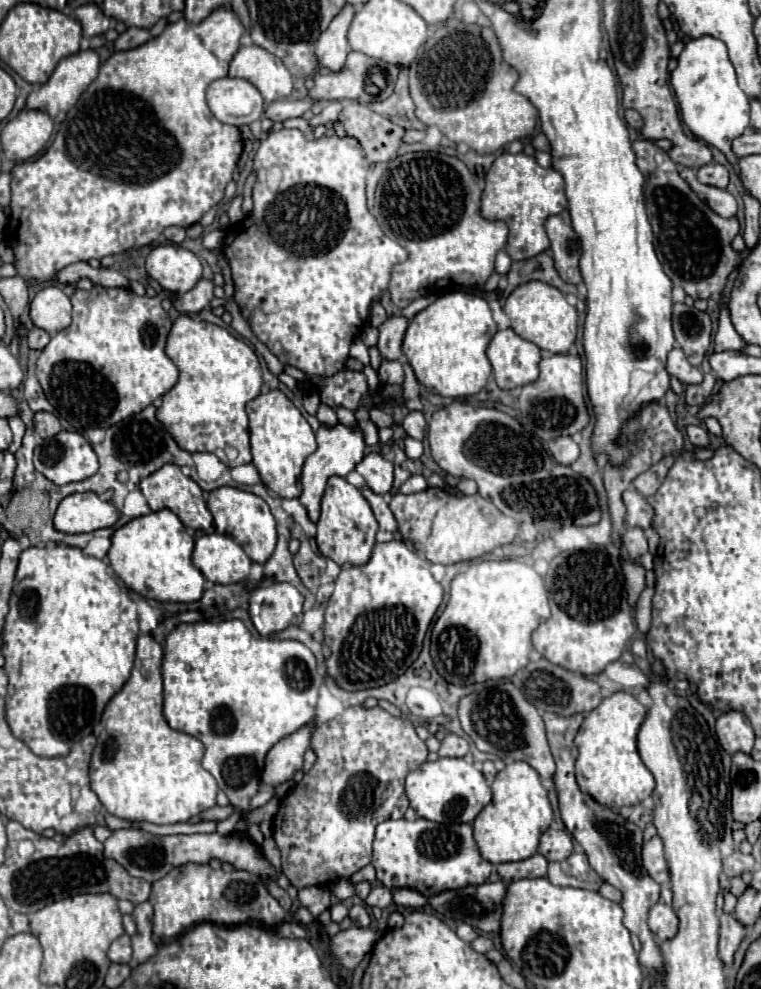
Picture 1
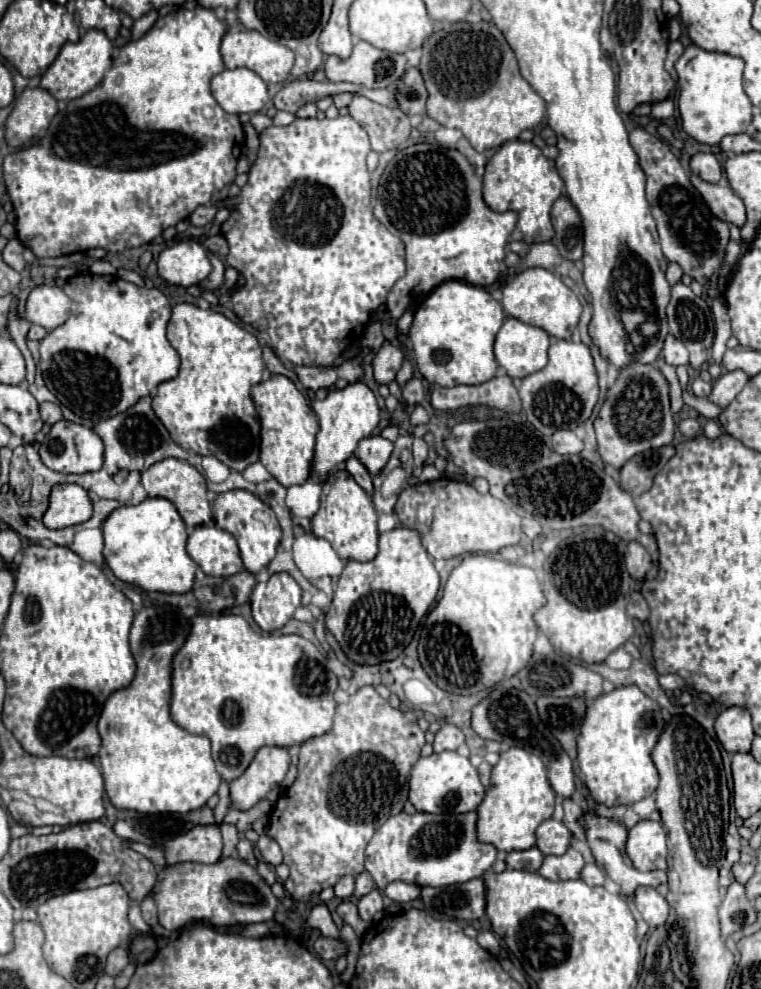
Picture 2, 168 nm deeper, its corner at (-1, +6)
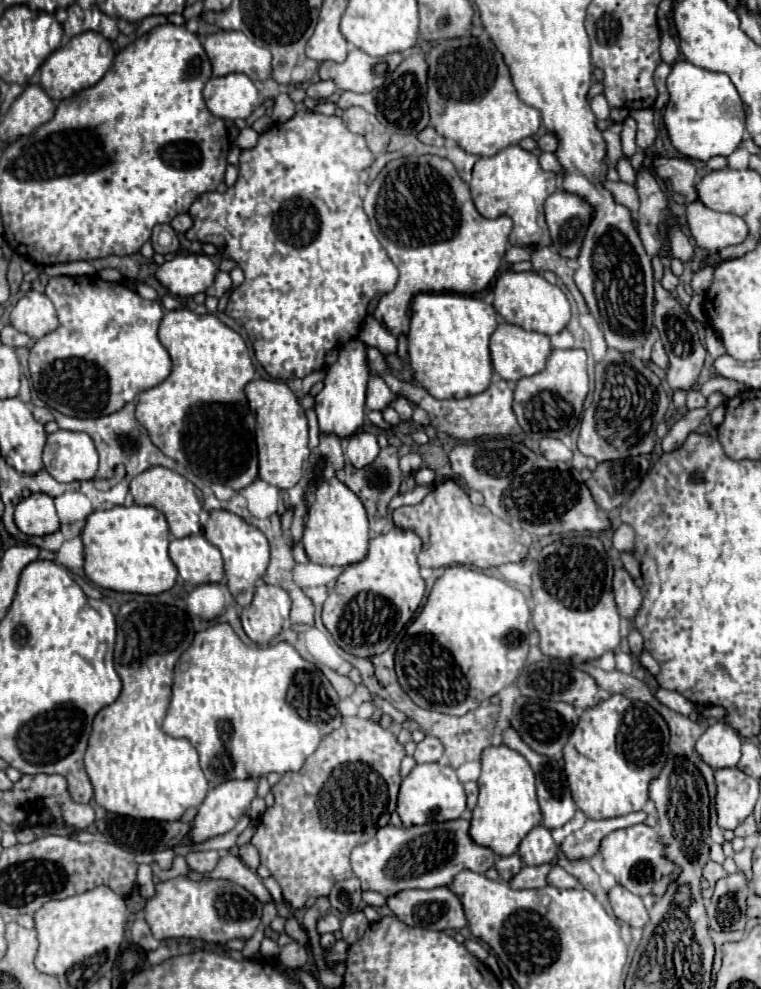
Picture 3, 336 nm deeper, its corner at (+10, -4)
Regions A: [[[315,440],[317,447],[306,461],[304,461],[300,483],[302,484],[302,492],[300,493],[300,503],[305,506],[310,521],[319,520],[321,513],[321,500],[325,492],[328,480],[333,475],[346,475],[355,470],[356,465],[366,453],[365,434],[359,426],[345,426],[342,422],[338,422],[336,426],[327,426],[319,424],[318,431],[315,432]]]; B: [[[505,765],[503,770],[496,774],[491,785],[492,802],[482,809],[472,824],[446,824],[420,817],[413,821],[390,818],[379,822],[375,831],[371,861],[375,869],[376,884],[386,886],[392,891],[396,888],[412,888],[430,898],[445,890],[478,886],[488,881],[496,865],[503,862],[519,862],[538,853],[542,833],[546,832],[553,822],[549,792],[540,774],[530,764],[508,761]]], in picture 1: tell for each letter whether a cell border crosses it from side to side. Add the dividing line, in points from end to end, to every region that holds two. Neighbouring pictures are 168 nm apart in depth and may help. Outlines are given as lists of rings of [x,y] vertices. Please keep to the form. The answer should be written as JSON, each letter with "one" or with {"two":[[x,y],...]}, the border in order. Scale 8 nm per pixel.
{"A":"one","B":{"two":[[472,824],[472,837],[477,850],[494,867]]}}

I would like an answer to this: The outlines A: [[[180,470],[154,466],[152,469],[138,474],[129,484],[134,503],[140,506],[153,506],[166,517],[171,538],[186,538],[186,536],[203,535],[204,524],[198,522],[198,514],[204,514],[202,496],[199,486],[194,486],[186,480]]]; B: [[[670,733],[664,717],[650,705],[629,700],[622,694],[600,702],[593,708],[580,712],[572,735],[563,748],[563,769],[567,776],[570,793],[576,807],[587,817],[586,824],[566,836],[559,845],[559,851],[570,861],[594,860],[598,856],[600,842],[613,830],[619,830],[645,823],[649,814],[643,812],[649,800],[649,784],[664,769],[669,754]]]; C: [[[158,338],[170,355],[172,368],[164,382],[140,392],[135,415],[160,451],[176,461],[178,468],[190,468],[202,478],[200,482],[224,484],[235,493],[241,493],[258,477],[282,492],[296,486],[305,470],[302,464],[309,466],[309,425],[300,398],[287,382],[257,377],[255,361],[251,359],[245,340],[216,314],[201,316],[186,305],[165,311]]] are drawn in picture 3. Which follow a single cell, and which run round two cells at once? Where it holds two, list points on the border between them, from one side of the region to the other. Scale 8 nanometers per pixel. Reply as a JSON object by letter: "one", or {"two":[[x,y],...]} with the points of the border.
{"A":"one","B":{"two":[[642,811],[631,811],[623,815],[600,819],[587,819]]},"C":{"two":[[257,377],[244,387],[244,392],[255,418],[254,435],[259,476]]}}

